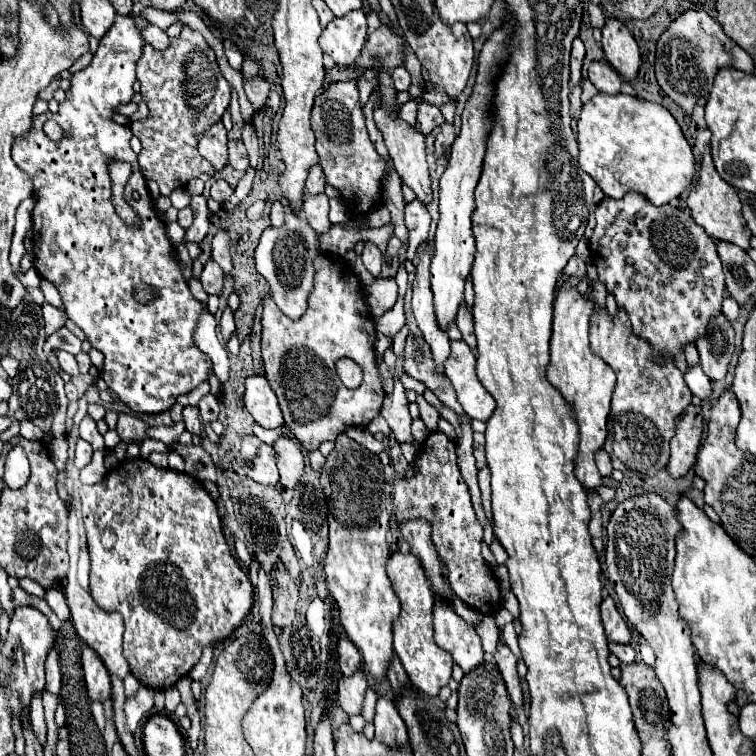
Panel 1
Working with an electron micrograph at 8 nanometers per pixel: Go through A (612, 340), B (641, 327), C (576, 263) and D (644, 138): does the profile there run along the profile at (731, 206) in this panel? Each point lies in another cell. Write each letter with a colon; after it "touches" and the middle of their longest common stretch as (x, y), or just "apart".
A: apart
B: touches (700, 226)
C: apart
D: touches (694, 179)

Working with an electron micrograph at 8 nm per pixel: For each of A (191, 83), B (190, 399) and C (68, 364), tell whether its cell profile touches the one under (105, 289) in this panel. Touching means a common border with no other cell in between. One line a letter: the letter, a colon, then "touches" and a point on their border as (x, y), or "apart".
A: touches (138, 60)
B: touches (190, 390)
C: apart

